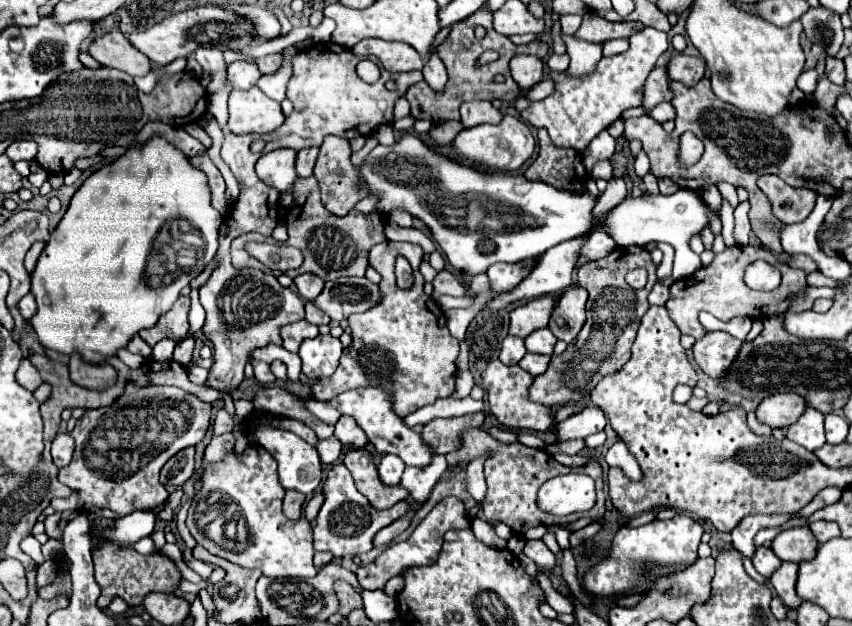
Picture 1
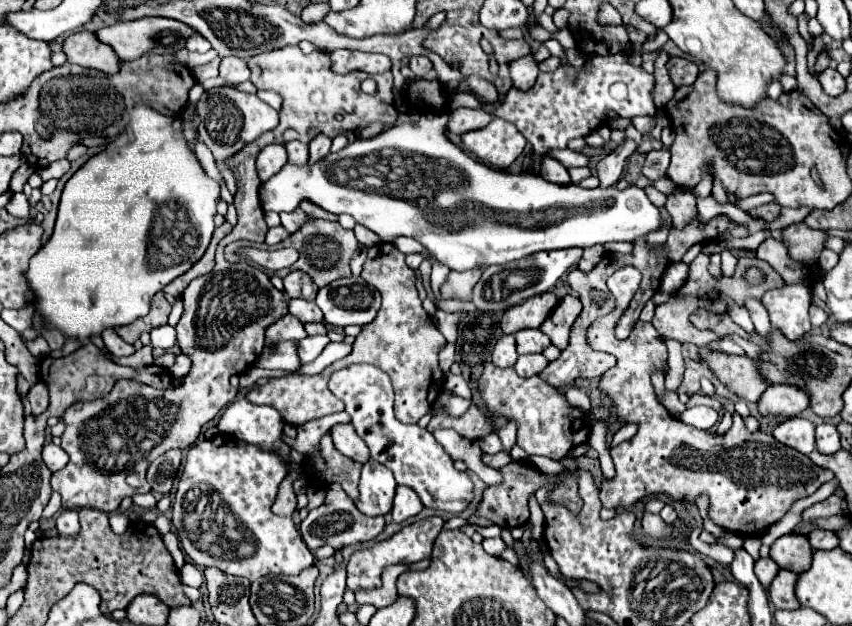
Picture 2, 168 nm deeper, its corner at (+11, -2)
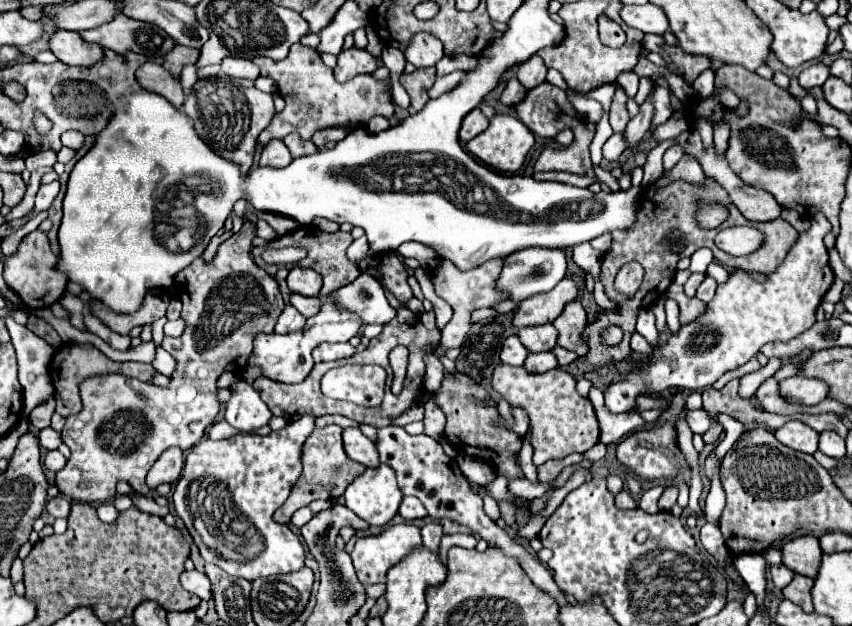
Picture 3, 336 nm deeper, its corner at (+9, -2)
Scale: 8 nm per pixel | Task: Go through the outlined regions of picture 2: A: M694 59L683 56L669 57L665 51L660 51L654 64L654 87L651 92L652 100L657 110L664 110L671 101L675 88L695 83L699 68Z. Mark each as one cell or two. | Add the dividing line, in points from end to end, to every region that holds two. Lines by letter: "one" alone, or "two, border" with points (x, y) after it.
A: two, border (670, 58), (666, 61), (665, 67), (675, 87)

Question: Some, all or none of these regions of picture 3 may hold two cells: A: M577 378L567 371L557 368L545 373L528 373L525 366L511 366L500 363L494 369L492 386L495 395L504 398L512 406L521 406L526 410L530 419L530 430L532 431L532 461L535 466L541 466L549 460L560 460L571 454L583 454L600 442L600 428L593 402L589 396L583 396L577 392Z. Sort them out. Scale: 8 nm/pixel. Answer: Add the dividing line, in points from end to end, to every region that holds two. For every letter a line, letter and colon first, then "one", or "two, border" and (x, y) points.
A: one

